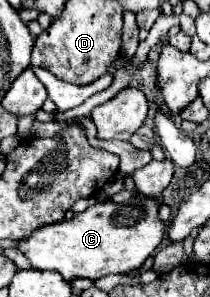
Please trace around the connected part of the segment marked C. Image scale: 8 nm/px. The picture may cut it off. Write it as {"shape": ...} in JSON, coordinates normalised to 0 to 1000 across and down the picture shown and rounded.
{"shape":[[[719,660],[690,673],[633,673],[633,694],[605,680],[452,687],[357,721],[348,741],[186,768],[148,801],[100,808],[90,842],[138,869],[157,902],[262,909],[319,943],[357,929],[462,943],[510,923],[614,923],[662,909],[786,801],[786,747],[757,734],[767,680]]]}

